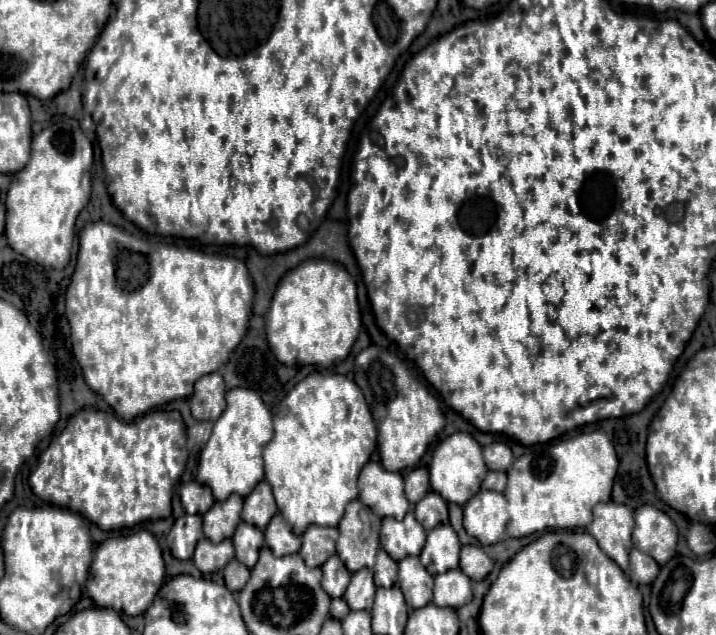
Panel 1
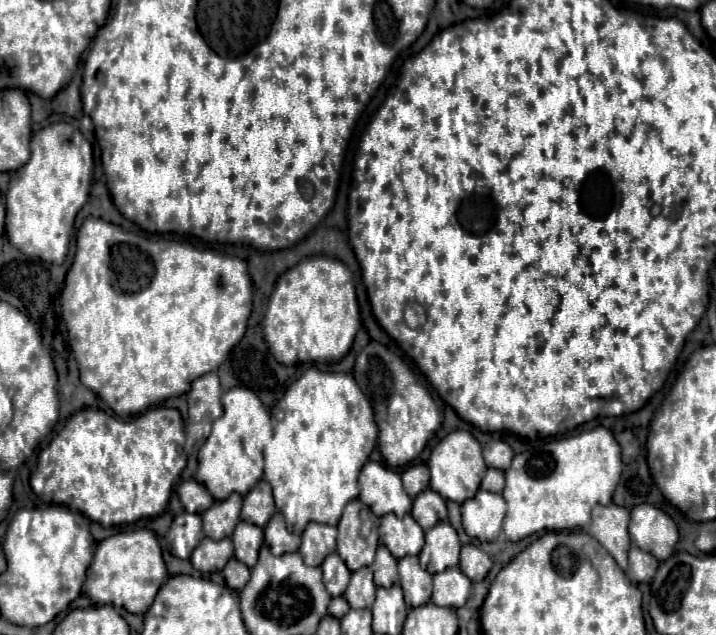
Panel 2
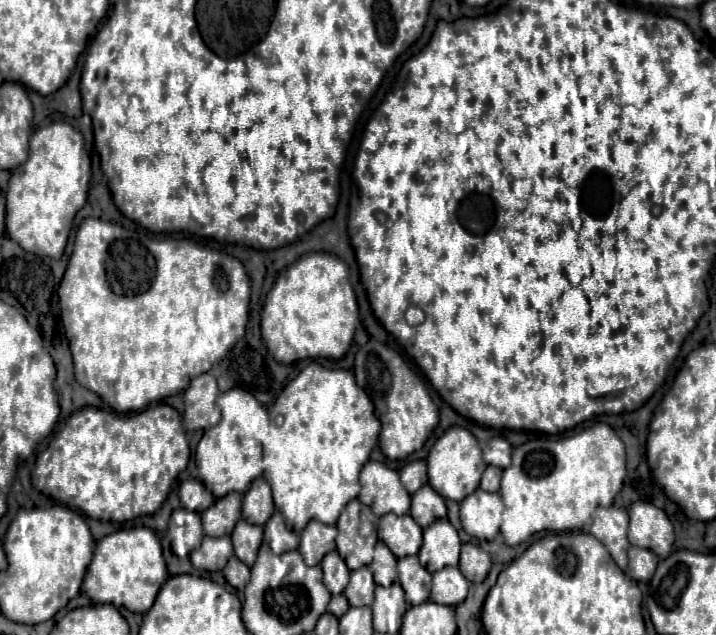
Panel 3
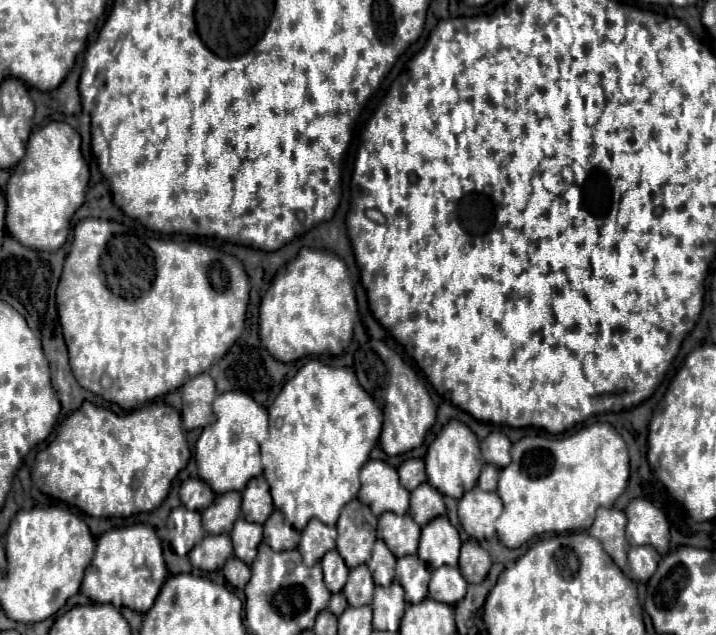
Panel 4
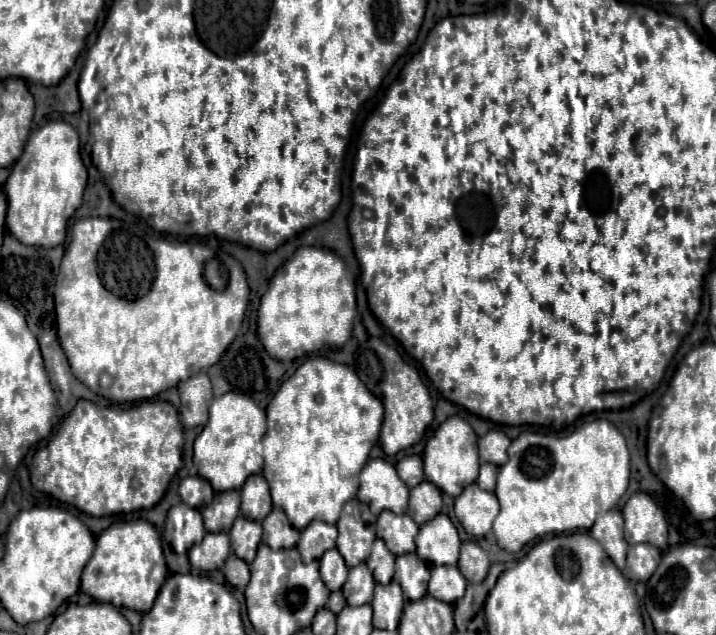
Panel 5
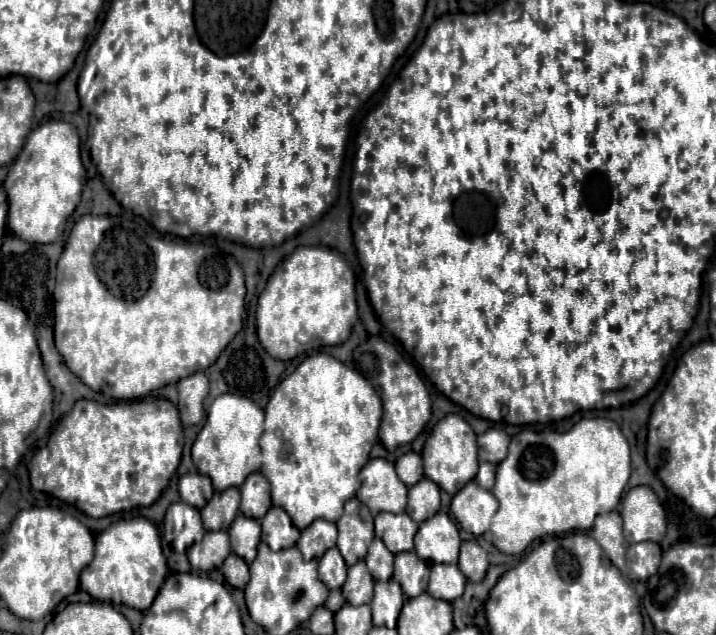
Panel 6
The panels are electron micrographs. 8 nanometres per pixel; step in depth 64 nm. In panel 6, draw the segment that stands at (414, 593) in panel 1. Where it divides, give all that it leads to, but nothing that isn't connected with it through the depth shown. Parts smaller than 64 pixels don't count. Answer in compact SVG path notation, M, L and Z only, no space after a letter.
M400 552L394 562L394 576L406 598L420 596L428 586L428 562L420 560L416 552Z

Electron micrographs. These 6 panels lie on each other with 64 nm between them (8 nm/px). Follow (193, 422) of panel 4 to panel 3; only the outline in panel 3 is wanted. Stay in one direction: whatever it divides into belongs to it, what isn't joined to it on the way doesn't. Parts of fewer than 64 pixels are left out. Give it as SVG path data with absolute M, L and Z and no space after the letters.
M212 374L196 376L188 390L184 392L184 428L186 430L198 430L198 428L212 428L220 420L220 412L216 408L218 398L218 384Z

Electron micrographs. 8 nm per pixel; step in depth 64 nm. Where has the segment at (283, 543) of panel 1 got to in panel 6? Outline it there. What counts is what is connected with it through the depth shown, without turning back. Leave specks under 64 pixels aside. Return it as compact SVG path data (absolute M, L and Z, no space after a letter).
M270 508L262 518L262 542L266 542L272 550L290 548L298 542L298 538L300 530L282 508Z

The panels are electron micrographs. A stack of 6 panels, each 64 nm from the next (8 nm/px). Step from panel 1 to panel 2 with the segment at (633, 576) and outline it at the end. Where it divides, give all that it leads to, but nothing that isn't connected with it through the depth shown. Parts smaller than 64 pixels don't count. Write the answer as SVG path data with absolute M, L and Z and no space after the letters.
M636 546L630 548L628 558L630 558L630 566L626 570L626 576L636 584L652 582L652 576L656 574L656 568L658 568L658 560L652 554L648 554Z

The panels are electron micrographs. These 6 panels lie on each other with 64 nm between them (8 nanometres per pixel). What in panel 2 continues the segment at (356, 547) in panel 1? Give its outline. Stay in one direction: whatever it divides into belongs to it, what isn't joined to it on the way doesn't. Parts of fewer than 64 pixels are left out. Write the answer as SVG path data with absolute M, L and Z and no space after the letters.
M352 500L346 504L344 514L337 524L338 536L336 542L336 552L340 558L348 564L348 568L354 572L362 566L366 566L362 550L364 550L364 540L360 538L360 500Z

